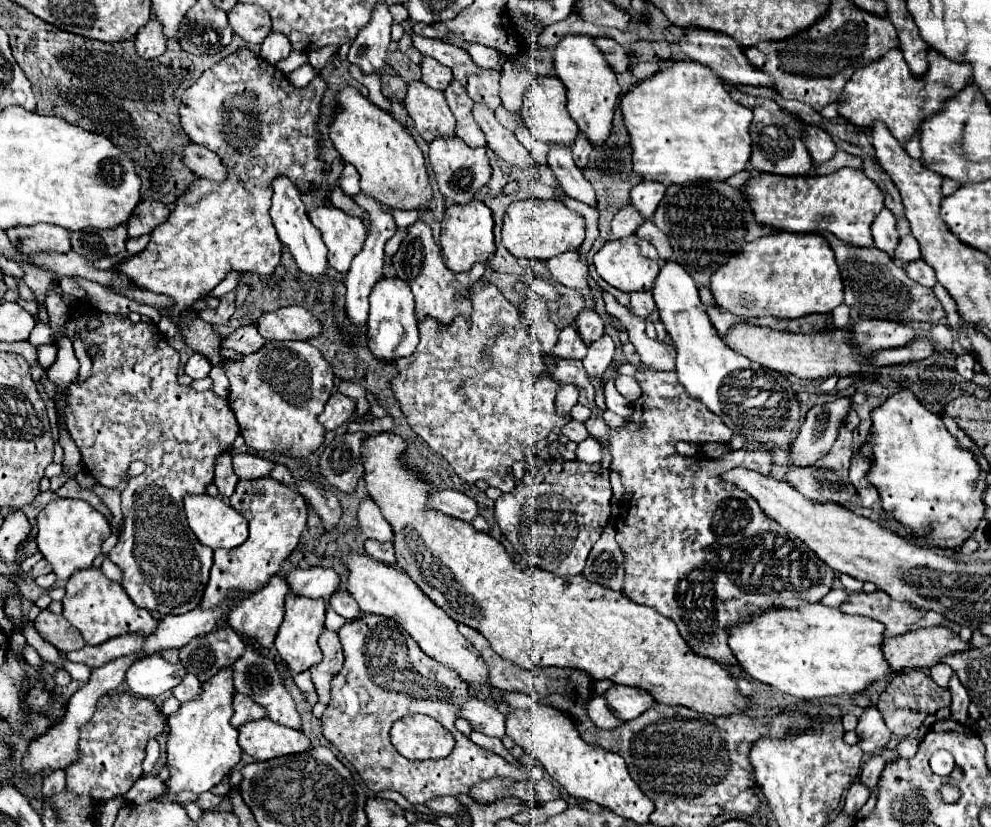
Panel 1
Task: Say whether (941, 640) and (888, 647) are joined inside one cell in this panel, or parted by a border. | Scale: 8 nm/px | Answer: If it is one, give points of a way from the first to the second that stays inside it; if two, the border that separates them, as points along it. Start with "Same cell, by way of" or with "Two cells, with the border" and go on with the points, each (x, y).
Same cell, by way of (937, 637)

